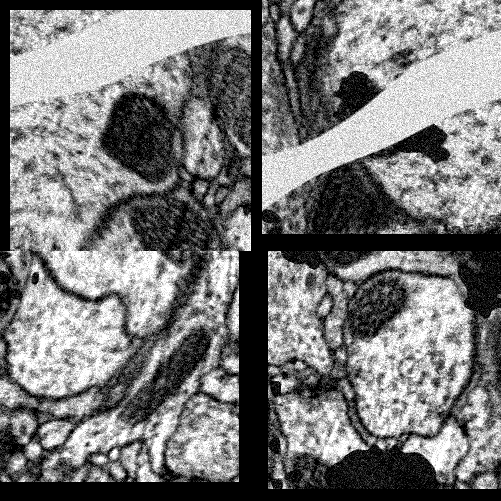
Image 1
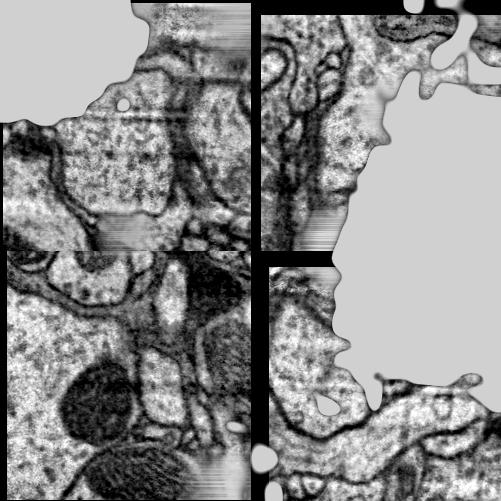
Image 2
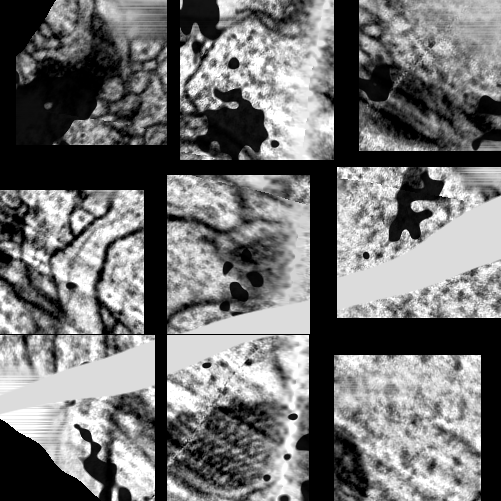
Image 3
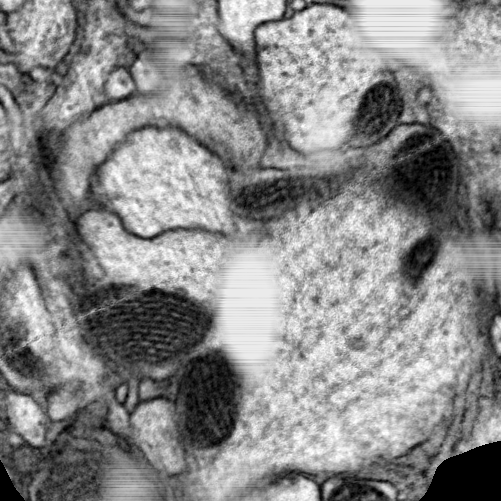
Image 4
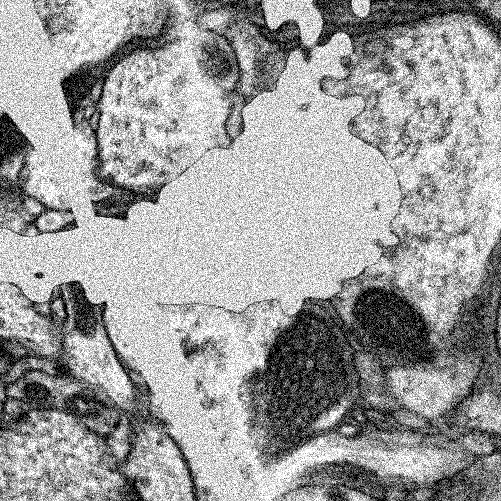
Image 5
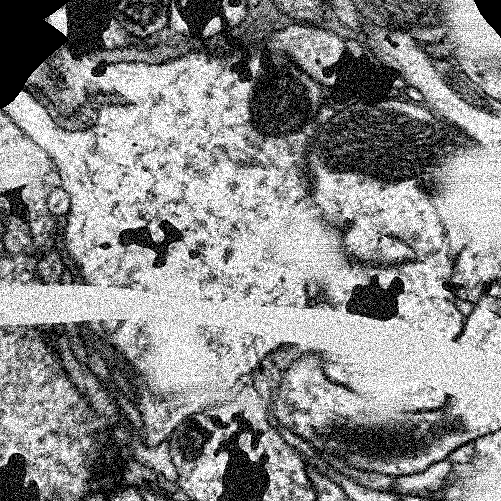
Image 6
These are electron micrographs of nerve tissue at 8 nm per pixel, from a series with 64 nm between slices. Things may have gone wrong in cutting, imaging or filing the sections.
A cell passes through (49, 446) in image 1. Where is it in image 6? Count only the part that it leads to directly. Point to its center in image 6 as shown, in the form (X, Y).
(466, 454)

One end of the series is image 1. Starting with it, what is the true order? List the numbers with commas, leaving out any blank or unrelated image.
1, 4, 3, 2, 6, 5

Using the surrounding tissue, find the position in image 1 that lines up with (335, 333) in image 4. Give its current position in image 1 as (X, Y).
(480, 126)

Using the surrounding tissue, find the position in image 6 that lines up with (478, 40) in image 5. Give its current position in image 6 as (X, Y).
(76, 226)

